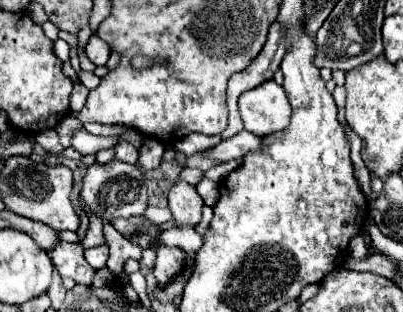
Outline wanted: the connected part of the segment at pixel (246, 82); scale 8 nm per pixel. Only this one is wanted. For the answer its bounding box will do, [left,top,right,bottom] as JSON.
[221,22,289,138]

